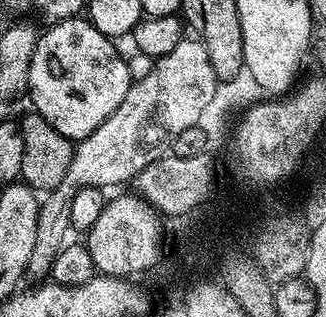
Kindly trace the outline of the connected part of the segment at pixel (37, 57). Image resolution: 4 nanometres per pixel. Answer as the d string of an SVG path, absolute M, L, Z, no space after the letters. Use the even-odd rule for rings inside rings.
M83 17L52 23L35 42L27 73L27 91L34 110L57 133L72 141L89 137L110 116L133 82L133 74L112 40Z

